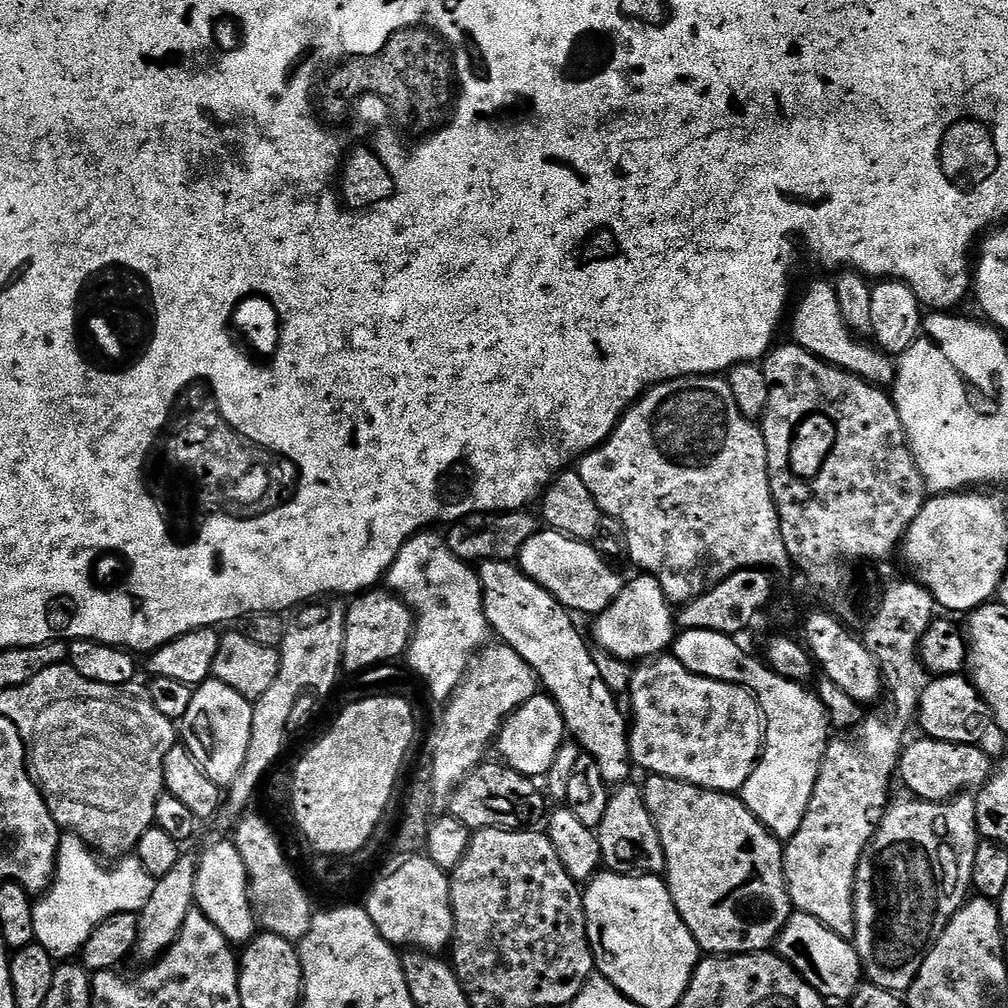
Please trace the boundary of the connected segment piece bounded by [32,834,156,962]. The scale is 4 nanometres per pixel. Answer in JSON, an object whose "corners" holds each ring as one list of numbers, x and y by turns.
{"corners":[[61,835,52,884,32,905,35,943,44,947,57,962,67,961,80,953,86,946,86,938,90,938,106,918,123,912,139,914,146,902,150,902,150,894,154,894,156,880,146,874,146,866,142,866,140,860,124,858,108,866,112,868,103,868,99,862,97,853,80,837]]}

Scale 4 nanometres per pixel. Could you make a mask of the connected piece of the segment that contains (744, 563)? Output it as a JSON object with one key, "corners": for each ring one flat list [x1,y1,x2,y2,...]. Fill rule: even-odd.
{"corners":[[683,376,680,380,667,380,648,389,639,400,629,406,628,411,621,416,616,428,608,439,596,449,587,452,578,461,578,471,582,482,586,482,586,490,594,494,601,513,618,518,624,527,623,539,626,541,626,552,637,564,641,573,652,576,662,586,669,601,687,602,696,599,706,590,704,579,708,576,708,563,712,560,712,580,719,582,741,572,744,568,763,568,772,570,789,563,788,551,782,538,780,519,776,503,770,490,770,474,768,473,768,455,763,431,753,421,747,420,738,410,734,398,730,394,727,379,720,376]]}

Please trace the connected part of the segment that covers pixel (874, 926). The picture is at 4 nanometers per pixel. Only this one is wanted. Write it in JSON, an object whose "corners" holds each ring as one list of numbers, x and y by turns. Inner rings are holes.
{"corners":[[961,794,940,804,907,799,885,811,854,878,854,947,863,975,867,983,897,994,907,993,926,954,938,942,952,915,969,899,978,843,975,795]]}

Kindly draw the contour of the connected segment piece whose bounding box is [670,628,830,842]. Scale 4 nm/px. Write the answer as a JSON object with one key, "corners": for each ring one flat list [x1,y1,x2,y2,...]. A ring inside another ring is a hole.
{"corners":[[685,628,673,640,670,649,686,670,690,670,699,676,705,676,711,680,729,680,748,689,760,705,760,715,764,725,764,746,756,761,756,768,750,774,750,778,744,783,742,799,755,816,765,824,781,842,787,842,802,826,805,814,808,813,810,798,814,794,814,786,818,778,820,763,824,757,824,751,830,739,830,727,823,718,823,708,820,705,820,697,815,691,803,684,796,684,793,680,782,678,763,659,755,660,744,653,744,648,739,644,739,639,727,636,724,632,714,630,698,630,697,628]]}

